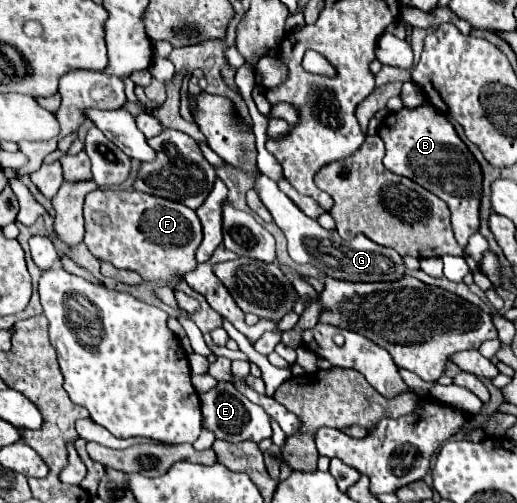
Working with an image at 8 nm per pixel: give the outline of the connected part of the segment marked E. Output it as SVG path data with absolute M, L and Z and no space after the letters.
M219 382L213 390L201 394L199 398L201 398L201 412L203 412L203 418L205 418L205 426L209 430L213 430L217 438L219 438L219 432L231 432L233 434L231 442L253 440L255 444L259 444L261 440L271 438L271 434L273 434L271 422L269 422L269 416L265 414L265 410L255 406L253 402L249 402L243 394L239 394L233 384Z

